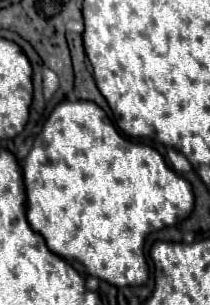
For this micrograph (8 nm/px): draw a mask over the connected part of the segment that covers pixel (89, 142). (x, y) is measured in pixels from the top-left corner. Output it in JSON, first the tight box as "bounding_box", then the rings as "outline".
{"bounding_box":[22,100,194,287],"outline":[[[64,100],[54,107],[22,163],[22,177],[28,223],[44,237],[48,249],[68,263],[80,265],[88,275],[116,287],[146,283],[148,265],[142,253],[146,235],[184,221],[194,207],[190,183],[166,167],[156,149],[120,135],[108,115],[92,101]]]}

